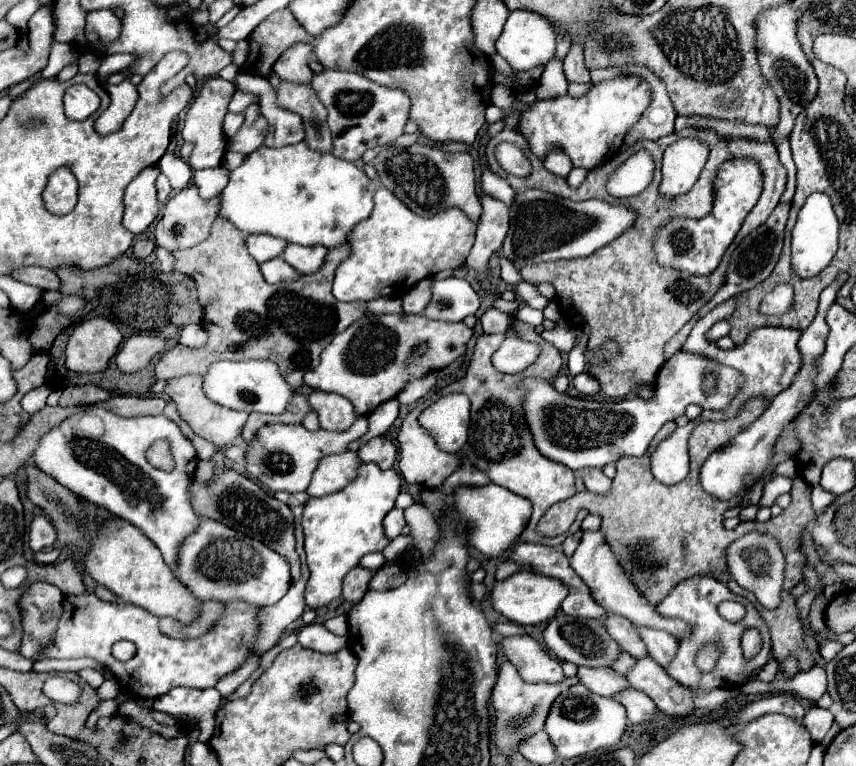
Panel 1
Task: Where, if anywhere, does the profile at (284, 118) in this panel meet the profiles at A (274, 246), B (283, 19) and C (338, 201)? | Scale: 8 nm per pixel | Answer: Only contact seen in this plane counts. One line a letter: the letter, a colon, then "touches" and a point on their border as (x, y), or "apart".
A: apart
B: touches (254, 75)
C: touches (283, 145)

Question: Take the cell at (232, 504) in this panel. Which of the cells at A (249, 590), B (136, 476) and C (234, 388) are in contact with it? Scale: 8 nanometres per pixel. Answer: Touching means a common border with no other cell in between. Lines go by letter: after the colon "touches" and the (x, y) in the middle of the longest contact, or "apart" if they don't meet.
A: touches (255, 540)
B: touches (190, 502)
C: apart

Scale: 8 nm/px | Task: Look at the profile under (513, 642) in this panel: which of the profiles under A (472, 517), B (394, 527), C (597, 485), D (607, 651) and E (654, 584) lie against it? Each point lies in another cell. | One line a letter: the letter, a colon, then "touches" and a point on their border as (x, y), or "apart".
A: apart
B: apart
C: apart
D: touches (552, 654)
E: apart

